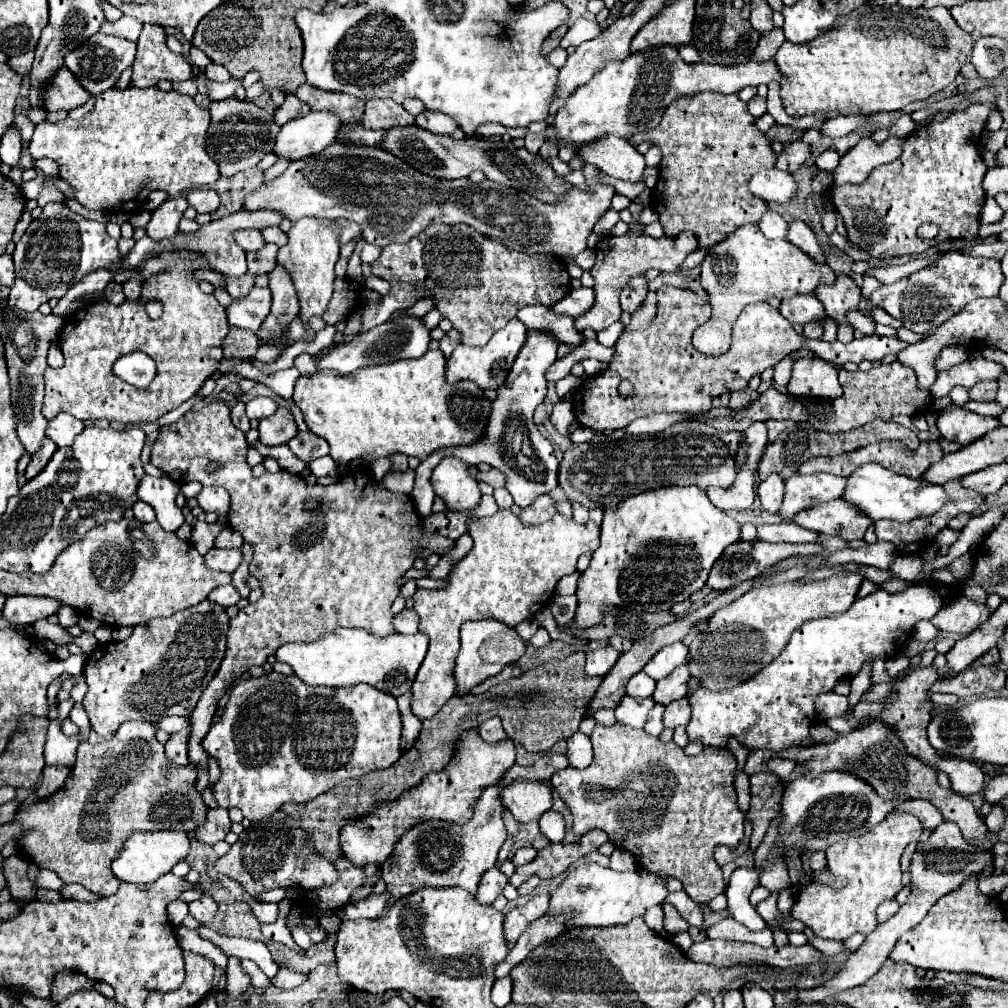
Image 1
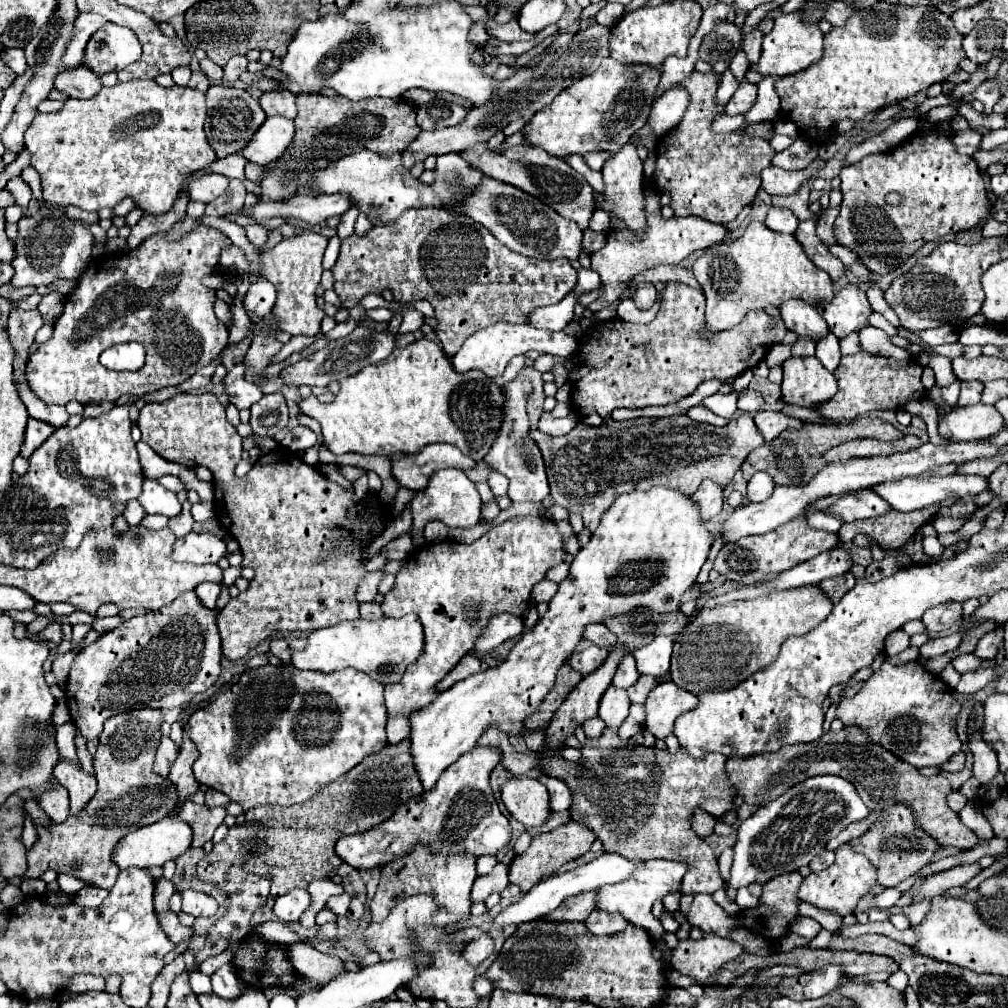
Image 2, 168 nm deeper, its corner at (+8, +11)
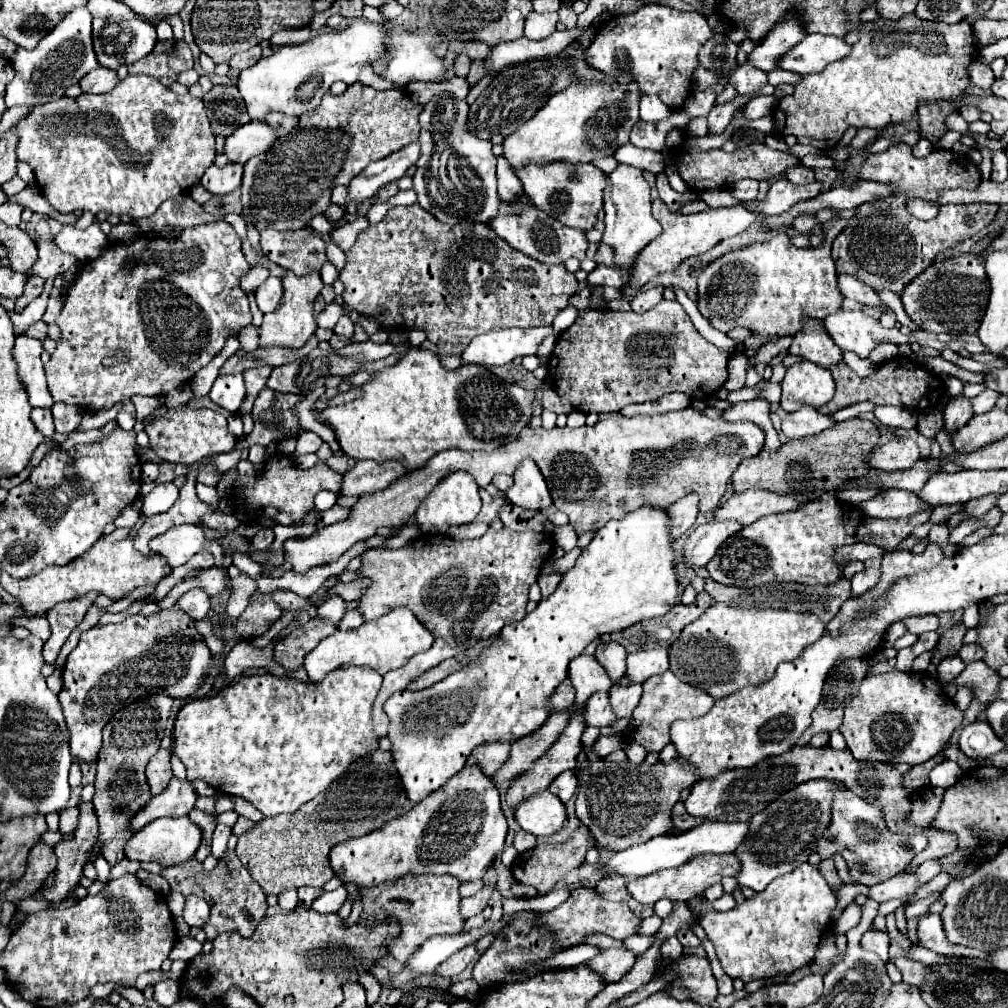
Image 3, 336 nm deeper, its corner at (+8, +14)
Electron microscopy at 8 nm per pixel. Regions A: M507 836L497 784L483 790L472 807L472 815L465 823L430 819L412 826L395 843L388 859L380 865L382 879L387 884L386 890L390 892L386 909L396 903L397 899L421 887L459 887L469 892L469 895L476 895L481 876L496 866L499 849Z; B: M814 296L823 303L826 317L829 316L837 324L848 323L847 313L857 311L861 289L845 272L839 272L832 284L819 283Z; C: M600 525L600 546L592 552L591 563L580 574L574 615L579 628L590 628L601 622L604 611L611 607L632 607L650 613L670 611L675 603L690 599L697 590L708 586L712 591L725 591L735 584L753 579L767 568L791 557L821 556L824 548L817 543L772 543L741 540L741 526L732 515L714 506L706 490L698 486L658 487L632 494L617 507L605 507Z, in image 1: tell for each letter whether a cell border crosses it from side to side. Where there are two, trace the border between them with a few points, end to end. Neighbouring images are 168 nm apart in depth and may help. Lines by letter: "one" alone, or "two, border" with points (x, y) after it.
A: one
B: one
C: two, border (741, 540), (730, 544), (712, 564), (706, 578), (706, 585)

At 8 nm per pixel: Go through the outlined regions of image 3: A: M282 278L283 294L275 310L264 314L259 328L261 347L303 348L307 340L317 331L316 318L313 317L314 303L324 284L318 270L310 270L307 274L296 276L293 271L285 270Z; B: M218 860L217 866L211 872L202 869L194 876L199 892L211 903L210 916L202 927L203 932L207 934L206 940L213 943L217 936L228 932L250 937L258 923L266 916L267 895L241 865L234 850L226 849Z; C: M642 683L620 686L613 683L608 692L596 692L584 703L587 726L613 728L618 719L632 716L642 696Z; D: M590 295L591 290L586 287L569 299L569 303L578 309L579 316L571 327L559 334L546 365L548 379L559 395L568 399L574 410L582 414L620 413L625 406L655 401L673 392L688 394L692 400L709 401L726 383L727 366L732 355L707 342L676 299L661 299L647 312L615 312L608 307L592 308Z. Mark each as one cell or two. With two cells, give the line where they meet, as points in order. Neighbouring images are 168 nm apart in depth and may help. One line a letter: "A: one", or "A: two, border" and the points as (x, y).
A: one
B: one
C: two, border (608, 692), (610, 705), (618, 718)
D: one

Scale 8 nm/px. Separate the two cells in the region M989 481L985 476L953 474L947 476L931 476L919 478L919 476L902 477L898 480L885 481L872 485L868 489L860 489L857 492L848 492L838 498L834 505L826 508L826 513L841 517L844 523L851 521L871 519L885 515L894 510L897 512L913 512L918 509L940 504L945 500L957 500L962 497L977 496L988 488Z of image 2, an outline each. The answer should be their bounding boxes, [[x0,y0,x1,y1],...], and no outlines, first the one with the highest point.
[[870,474,989,512],[826,488,892,523]]

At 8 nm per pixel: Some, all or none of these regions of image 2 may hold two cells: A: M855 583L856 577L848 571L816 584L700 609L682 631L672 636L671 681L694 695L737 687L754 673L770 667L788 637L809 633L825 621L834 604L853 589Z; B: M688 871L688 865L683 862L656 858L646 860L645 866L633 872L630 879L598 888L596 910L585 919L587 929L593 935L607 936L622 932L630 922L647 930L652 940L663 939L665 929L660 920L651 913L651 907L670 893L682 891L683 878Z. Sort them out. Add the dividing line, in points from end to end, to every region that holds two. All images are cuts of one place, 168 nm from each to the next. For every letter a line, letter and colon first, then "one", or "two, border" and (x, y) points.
A: two, border (816, 584), (824, 594), (834, 603)
B: two, border (596, 910), (617, 912), (628, 922)

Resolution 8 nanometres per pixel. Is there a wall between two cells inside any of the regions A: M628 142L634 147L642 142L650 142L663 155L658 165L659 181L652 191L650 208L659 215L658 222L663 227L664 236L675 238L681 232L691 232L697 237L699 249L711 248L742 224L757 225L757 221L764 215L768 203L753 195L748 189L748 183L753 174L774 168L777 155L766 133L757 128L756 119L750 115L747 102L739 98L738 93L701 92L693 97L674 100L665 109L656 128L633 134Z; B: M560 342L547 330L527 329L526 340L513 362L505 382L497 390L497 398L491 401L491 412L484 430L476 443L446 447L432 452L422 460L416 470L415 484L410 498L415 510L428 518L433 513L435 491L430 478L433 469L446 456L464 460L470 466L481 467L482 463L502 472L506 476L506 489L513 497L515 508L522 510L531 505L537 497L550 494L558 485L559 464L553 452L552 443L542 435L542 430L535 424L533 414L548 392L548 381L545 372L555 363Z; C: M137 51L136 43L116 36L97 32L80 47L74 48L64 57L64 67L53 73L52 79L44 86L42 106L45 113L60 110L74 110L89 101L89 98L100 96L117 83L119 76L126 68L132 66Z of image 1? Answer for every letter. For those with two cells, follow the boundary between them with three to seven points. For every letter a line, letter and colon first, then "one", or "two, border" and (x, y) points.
A: one
B: one
C: two, border (63, 67), (66, 67), (78, 83), (91, 95)

